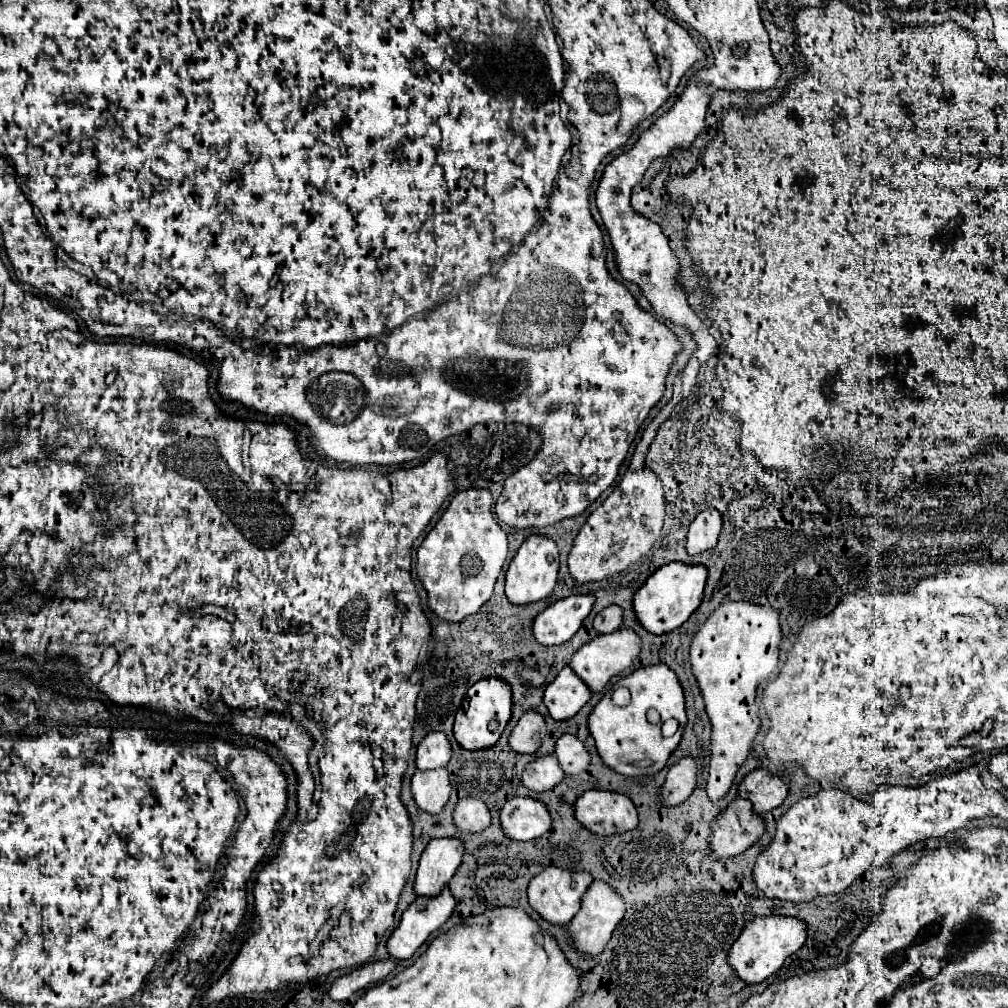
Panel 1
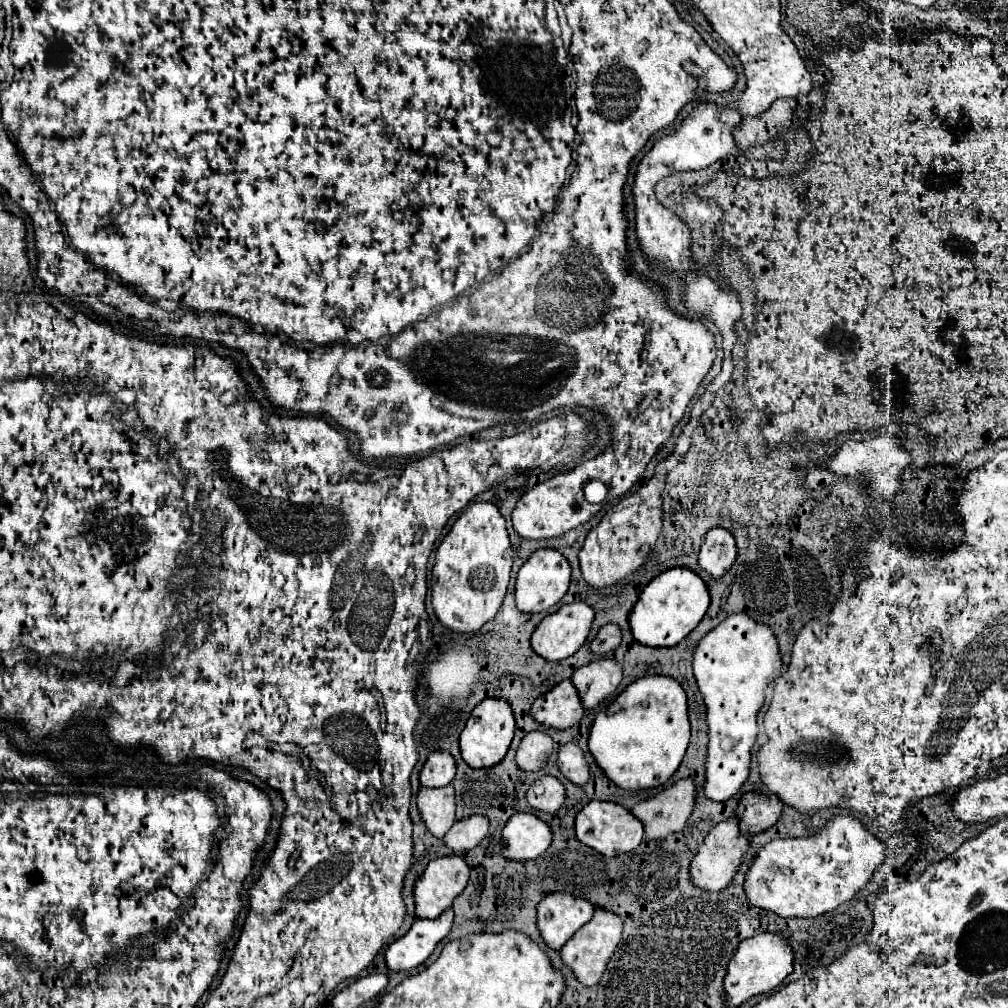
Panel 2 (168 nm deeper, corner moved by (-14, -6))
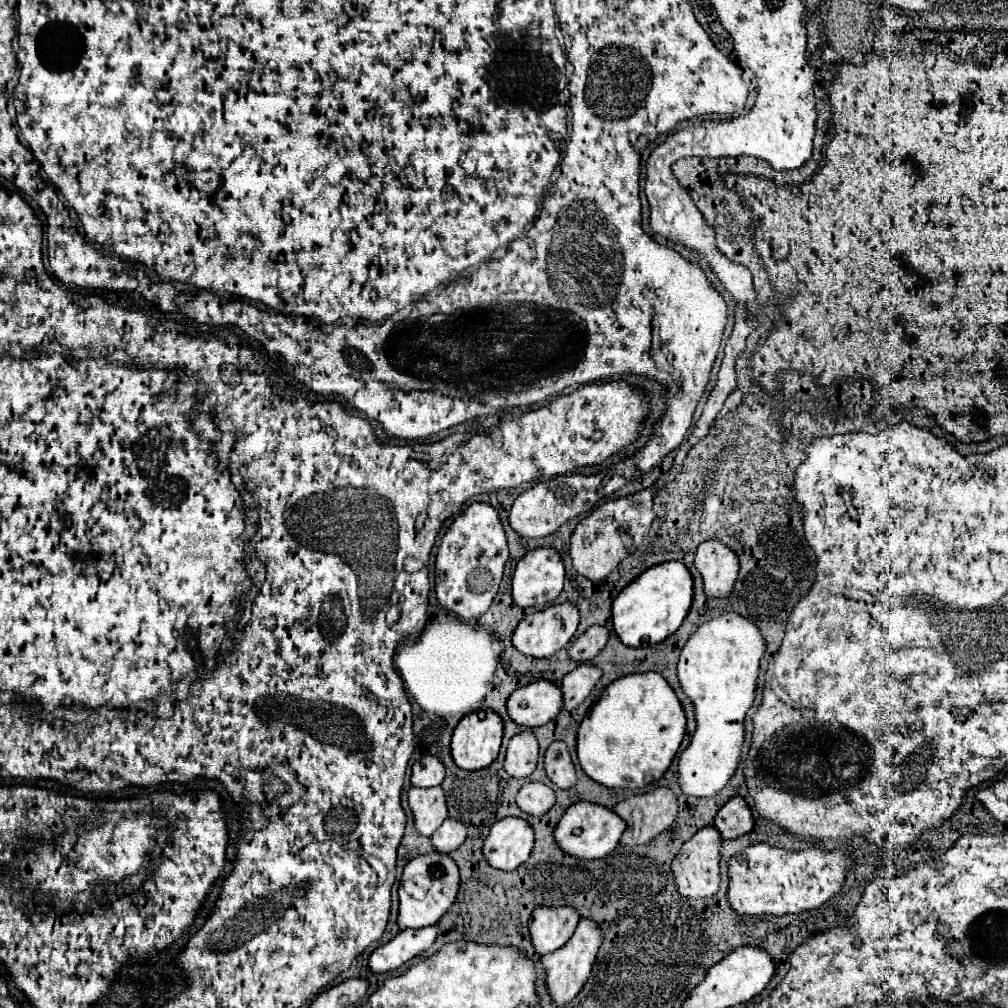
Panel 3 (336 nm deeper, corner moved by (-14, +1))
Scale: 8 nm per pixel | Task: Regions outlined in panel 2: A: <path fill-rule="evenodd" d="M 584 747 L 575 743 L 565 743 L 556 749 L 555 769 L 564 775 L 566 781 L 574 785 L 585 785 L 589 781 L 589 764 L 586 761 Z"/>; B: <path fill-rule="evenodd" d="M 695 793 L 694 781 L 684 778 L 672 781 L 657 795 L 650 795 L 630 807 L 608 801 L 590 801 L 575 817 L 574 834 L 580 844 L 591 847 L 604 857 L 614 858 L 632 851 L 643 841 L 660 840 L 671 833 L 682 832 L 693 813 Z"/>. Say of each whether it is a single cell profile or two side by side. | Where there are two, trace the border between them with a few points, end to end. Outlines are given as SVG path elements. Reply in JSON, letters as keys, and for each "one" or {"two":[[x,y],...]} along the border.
{"A":"one","B":{"two":[[629,807],[628,809],[643,826],[645,840]]}}

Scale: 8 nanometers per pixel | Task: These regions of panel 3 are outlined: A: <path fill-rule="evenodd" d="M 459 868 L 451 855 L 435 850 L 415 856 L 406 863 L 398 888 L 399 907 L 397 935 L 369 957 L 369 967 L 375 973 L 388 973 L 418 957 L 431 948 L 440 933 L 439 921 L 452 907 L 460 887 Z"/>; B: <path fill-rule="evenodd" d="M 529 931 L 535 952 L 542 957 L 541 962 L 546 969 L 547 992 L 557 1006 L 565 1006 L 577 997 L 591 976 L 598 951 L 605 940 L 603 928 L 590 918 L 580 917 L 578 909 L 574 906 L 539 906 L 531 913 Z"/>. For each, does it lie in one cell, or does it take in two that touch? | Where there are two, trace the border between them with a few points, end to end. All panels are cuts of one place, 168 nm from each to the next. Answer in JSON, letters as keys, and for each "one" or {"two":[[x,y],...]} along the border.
{"A":{"two":[[438,923],[419,928],[406,927],[398,930]]},"B":{"two":[[581,917],[567,941],[561,947],[546,953],[542,957]]}}

